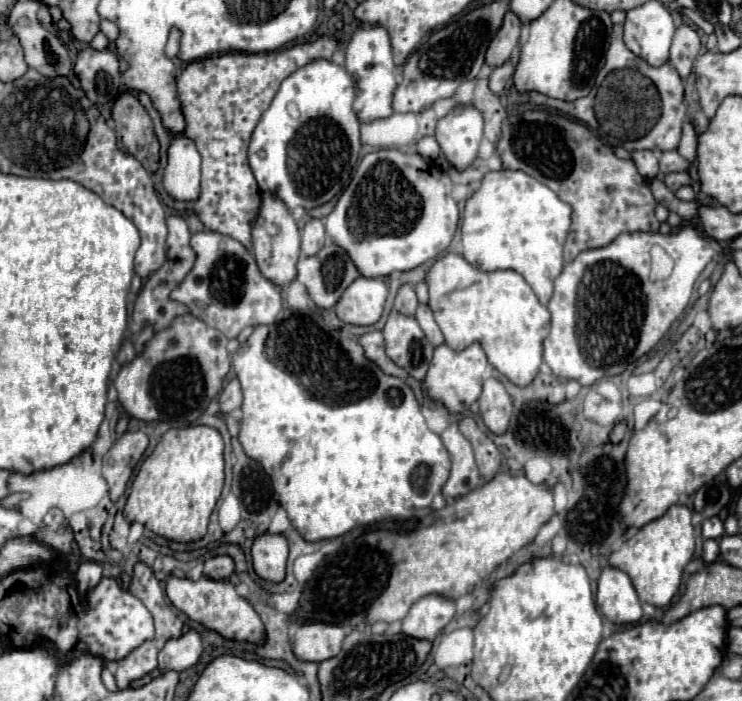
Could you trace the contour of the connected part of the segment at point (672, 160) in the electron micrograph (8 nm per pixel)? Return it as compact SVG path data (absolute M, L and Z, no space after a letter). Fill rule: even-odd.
M667 150L667 152L659 154L659 170L663 174L681 172L681 170L687 170L687 168L689 168L689 164L685 162L685 158L679 156L677 150Z

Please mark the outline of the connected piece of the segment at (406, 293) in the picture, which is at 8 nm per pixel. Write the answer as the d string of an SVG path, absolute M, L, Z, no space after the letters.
M403 284L395 296L395 302L393 306L401 312L401 314L407 314L411 316L417 308L417 296L415 296L415 290L413 290L413 284Z

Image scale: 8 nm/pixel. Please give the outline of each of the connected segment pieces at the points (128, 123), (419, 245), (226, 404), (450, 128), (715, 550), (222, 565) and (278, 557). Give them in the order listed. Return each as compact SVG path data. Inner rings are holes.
M125 92L111 108L117 136L125 152L133 154L149 172L159 168L159 140L153 132L153 122L135 94Z
M381 148L369 152L357 166L349 186L339 196L333 212L323 220L329 238L345 248L351 260L357 264L359 272L369 278L389 276L391 272L413 270L427 260L437 258L453 240L459 224L459 208L453 200L453 182L447 174L429 172L431 164L417 152L401 152L395 148Z
M231 378L219 396L221 412L231 412L241 406L241 386L237 378Z
M463 106L459 112L449 112L437 122L435 138L445 158L455 168L467 168L477 158L483 138L483 116L473 106Z
M705 540L703 542L703 560L709 564L709 562L715 562L719 558L719 542L717 540Z
M227 554L211 556L209 560L205 560L205 576L209 578L229 578L233 570L235 570L235 562Z
M263 534L257 536L251 548L253 566L259 578L269 582L283 582L285 564L287 564L287 540L281 534Z

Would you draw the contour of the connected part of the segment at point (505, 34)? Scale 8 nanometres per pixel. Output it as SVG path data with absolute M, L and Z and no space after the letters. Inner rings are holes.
M507 10L503 24L499 28L499 32L495 34L495 38L491 40L489 48L487 48L487 58L485 62L489 66L501 66L503 62L507 62L519 42L519 30L521 30L521 20L515 12Z

